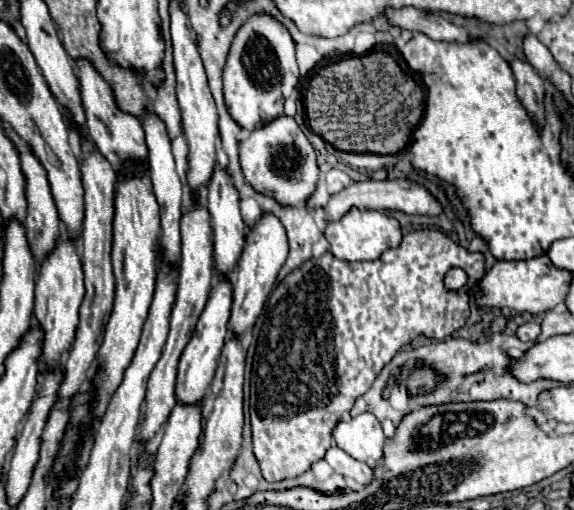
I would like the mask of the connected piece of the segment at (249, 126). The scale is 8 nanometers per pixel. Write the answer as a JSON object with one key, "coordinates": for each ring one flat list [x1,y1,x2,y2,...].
{"coordinates":[[251,16,229,50,223,72,223,96,231,118,245,130,255,130,283,114,285,100,293,94,299,82,299,66,295,62,295,42,275,18]]}

